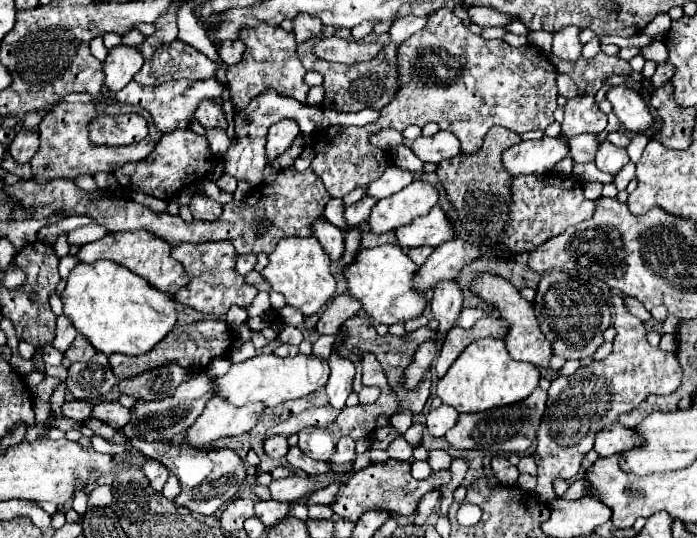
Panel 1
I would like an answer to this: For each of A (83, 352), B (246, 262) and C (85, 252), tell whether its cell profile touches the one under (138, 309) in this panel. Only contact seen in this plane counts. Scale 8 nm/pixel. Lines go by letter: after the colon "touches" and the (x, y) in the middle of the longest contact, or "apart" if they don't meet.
A: touches (87, 341)
B: apart
C: touches (132, 272)

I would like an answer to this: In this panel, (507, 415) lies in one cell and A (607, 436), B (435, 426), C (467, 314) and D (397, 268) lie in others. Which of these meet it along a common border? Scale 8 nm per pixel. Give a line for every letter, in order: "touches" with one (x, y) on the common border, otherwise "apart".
A: apart
B: touches (453, 426)
C: apart
D: apart

